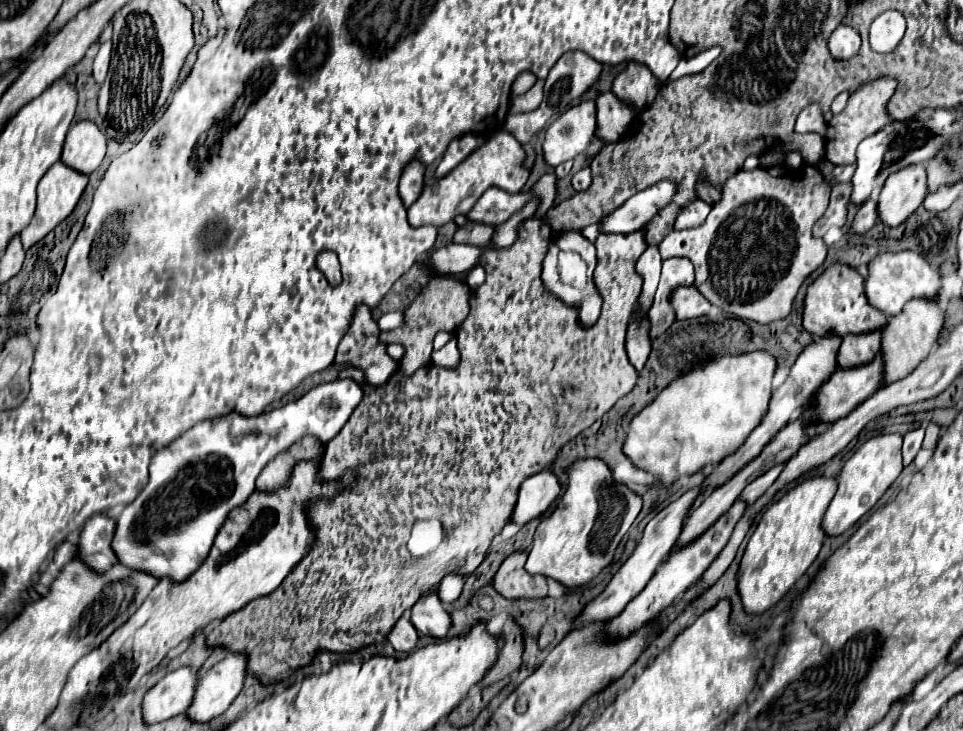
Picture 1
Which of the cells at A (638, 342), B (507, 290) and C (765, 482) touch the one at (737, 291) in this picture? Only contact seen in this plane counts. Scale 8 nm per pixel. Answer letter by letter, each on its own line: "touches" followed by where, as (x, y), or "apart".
A: touches (639, 317)
B: touches (641, 277)
C: apart

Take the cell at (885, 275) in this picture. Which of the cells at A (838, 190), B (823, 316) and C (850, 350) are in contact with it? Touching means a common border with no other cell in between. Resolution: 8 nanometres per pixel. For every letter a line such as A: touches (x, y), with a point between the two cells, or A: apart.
A: apart
B: touches (869, 302)
C: apart

